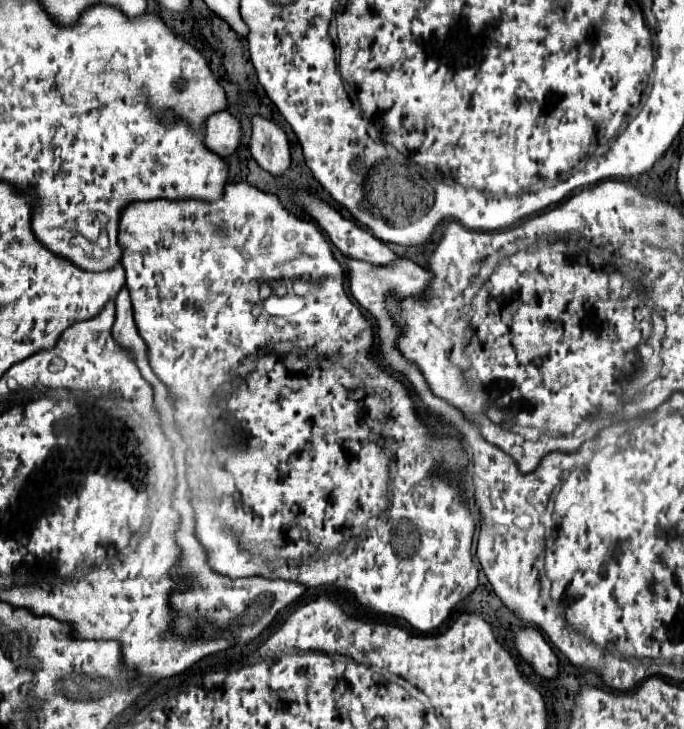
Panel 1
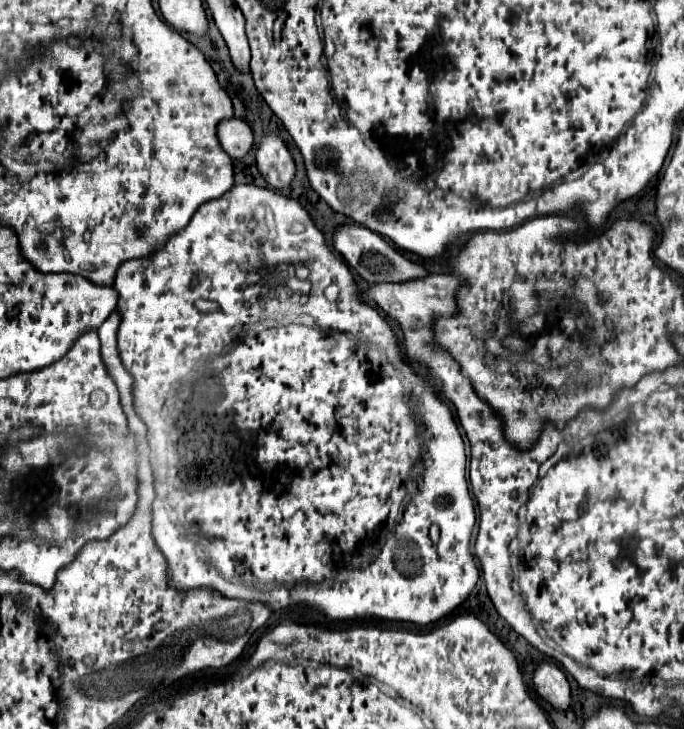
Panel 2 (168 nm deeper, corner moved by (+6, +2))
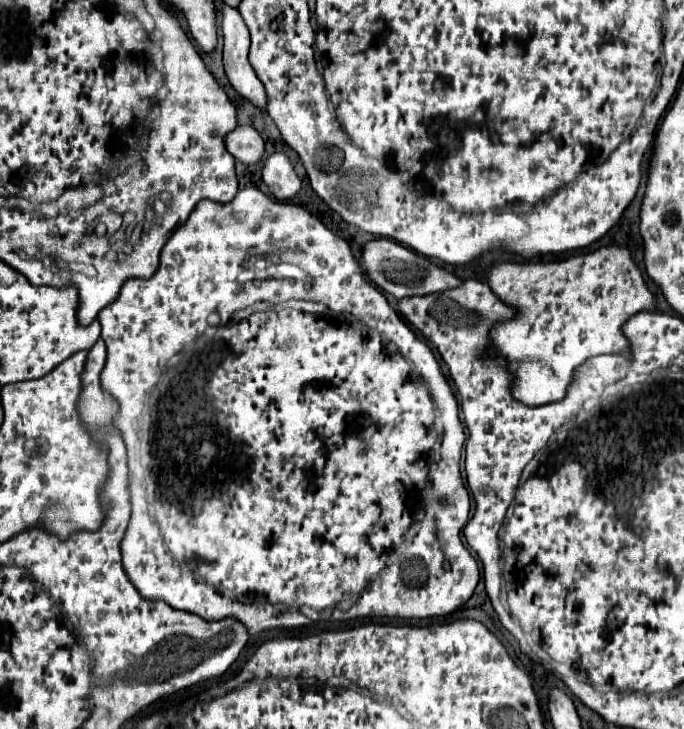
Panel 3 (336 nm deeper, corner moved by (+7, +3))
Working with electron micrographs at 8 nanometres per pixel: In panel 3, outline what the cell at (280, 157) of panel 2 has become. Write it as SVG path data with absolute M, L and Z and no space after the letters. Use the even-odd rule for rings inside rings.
M271 154L263 166L263 182L277 200L291 200L301 190L301 180L295 174L285 154Z

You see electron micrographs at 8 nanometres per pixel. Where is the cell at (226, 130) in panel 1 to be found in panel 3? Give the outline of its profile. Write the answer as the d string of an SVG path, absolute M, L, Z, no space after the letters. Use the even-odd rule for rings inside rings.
M237 126L225 138L229 154L233 154L239 162L251 166L257 164L265 152L265 142L253 126Z

